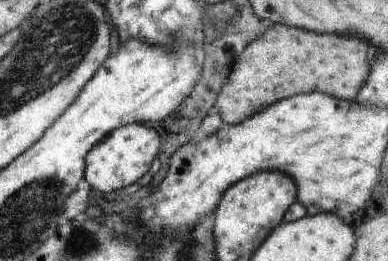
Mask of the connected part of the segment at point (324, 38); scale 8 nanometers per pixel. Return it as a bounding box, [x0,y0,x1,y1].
[215,24,372,125]

